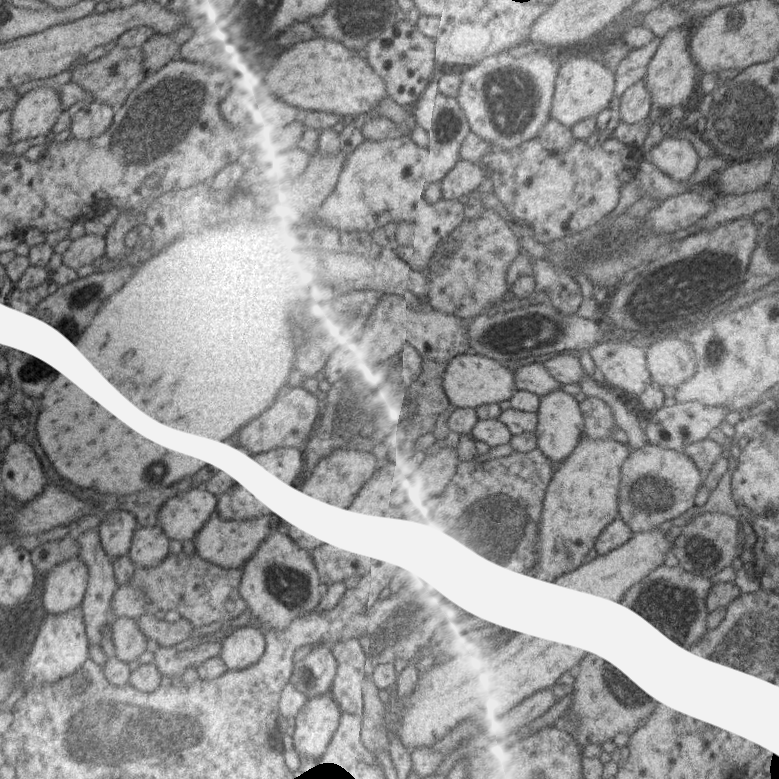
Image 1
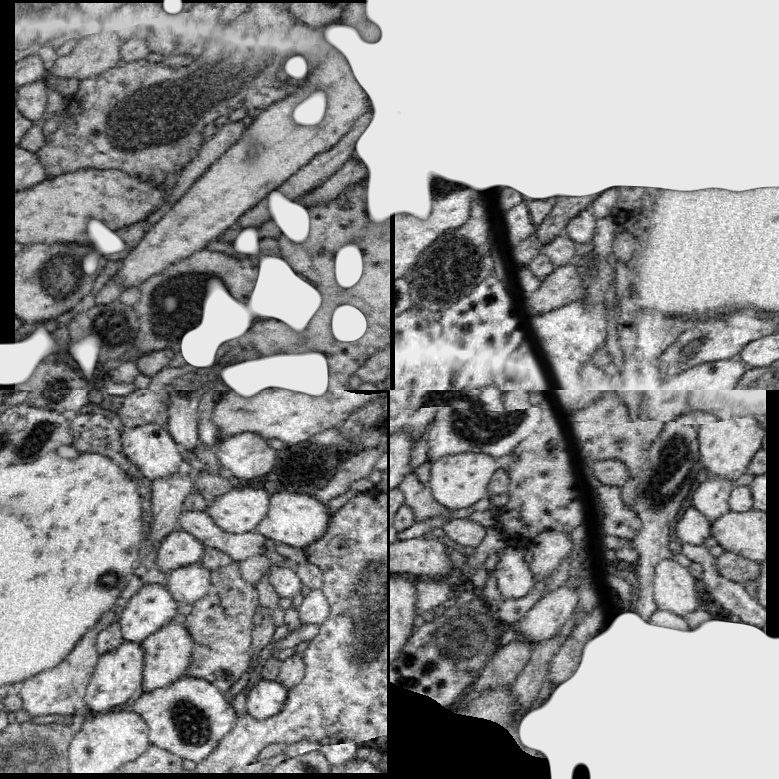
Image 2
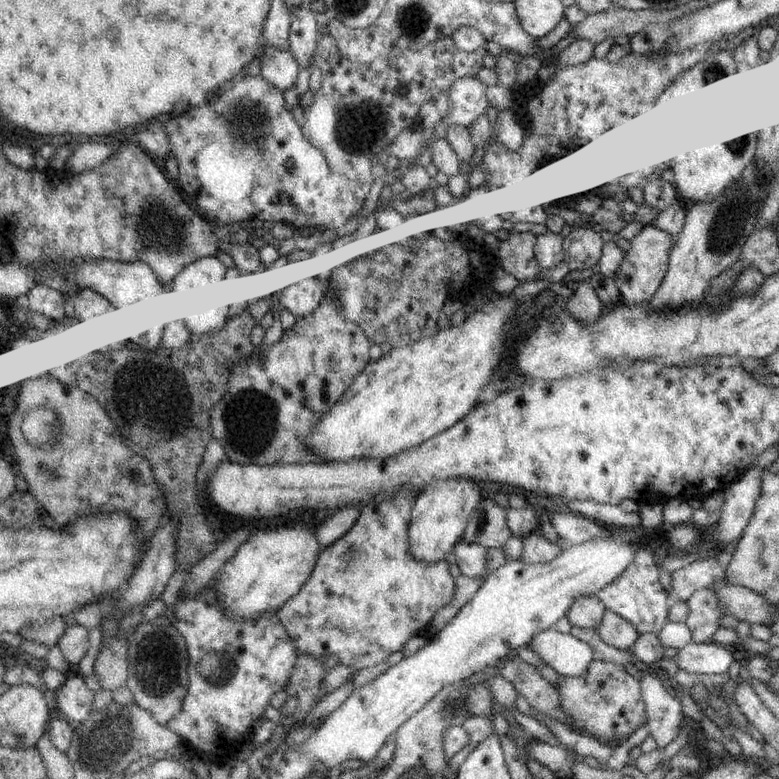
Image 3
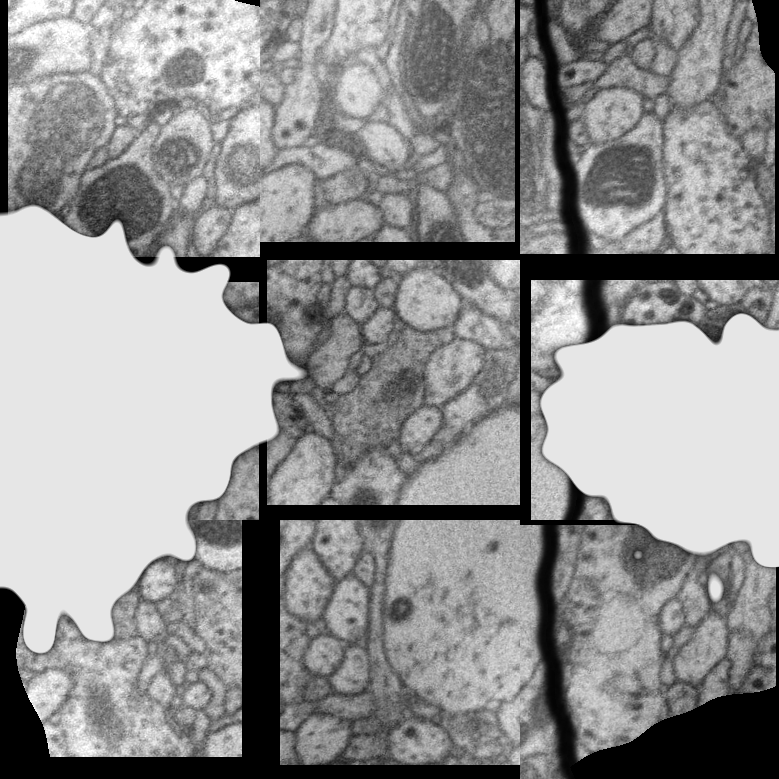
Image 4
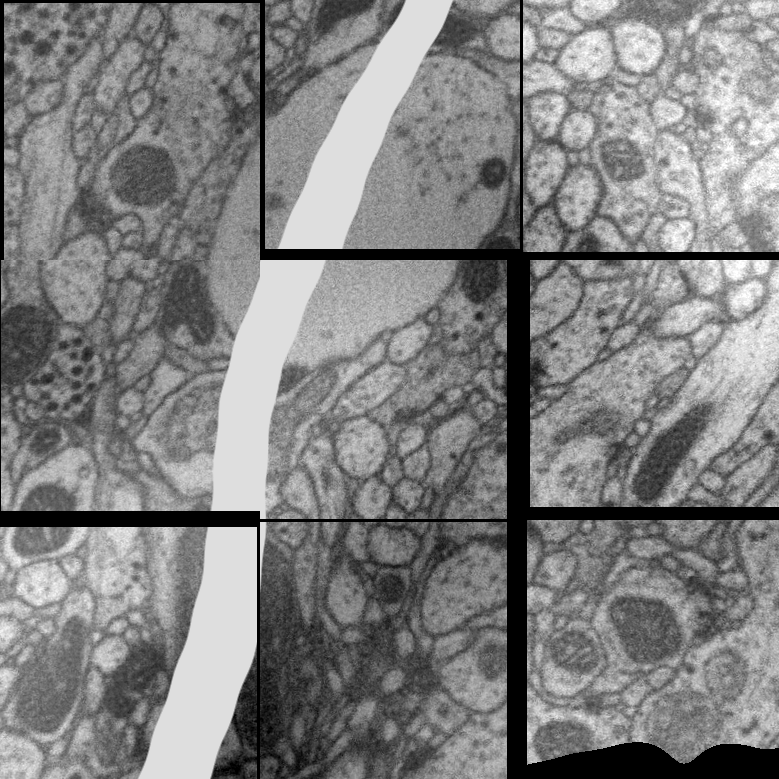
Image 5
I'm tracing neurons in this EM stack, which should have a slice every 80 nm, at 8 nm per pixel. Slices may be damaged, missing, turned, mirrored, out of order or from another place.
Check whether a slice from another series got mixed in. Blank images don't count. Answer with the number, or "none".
3

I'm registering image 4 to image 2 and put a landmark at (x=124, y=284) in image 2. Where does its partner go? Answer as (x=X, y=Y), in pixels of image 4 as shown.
(x=185, y=192)

